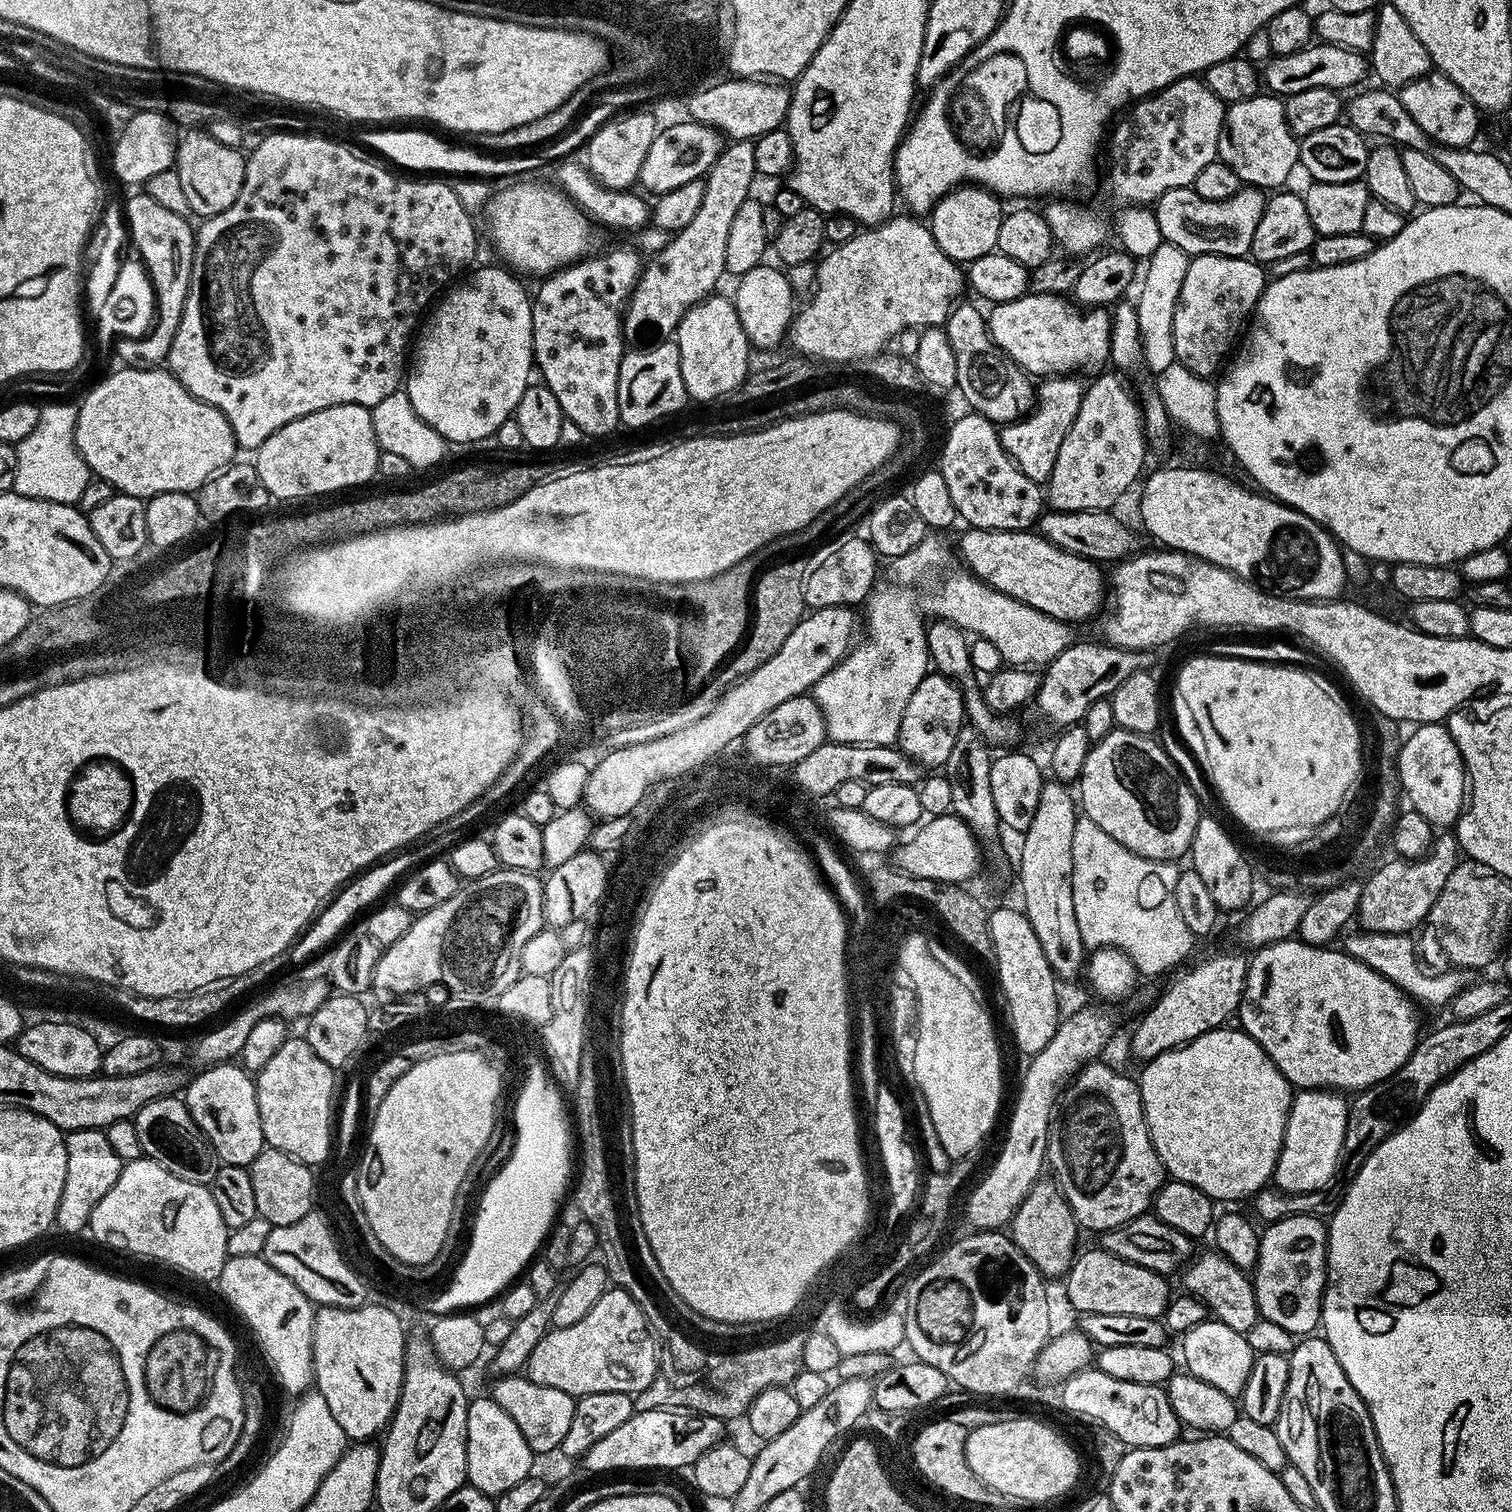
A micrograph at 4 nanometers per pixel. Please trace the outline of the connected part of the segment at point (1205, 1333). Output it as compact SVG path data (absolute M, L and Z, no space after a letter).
M1206 1318L1189 1332L1183 1333L1184 1360L1188 1363L1187 1371L1202 1382L1209 1383L1217 1390L1233 1398L1239 1398L1244 1392L1246 1378L1250 1378L1250 1370L1254 1366L1257 1353L1252 1352L1249 1337L1238 1330L1230 1330L1220 1320Z

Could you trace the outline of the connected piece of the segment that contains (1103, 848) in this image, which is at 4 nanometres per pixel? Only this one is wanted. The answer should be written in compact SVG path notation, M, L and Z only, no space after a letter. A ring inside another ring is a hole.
M1087 818L1077 819L1074 826L1073 849L1074 913L1082 942L1092 950L1119 948L1132 959L1141 977L1160 976L1175 964L1183 965L1192 952L1192 931L1178 914L1174 885L1180 868L1166 860L1142 858L1127 851L1106 830ZM1087 884L1101 884L1084 896Z

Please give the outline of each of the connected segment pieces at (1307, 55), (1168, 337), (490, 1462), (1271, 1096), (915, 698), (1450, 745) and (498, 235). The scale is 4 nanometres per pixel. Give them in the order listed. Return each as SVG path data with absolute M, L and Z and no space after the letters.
M1312 42L1307 47L1281 56L1273 55L1272 61L1262 68L1262 84L1269 93L1283 98L1290 94L1299 94L1302 90L1314 90L1314 86L1326 86L1337 90L1352 88L1360 84L1370 72L1370 60L1365 53L1345 50L1323 42Z
M1161 241L1154 254L1147 257L1145 263L1146 272L1144 274L1143 271L1142 274L1141 282L1143 276L1144 280L1135 306L1139 318L1140 340L1143 342L1144 365L1149 373L1156 376L1177 361L1173 340L1173 316L1190 260L1188 253L1180 247Z
M487 1395L471 1401L468 1406L466 1422L468 1441L466 1442L466 1462L468 1463L467 1483L471 1487L482 1490L493 1498L506 1490L518 1486L526 1477L533 1475L532 1460L534 1454L530 1446L526 1446L526 1438L522 1438L522 1430L514 1423L514 1418L498 1406Z
M1225 1026L1210 1030L1206 1034L1194 1038L1189 1044L1183 1044L1181 1048L1172 1048L1168 1052L1158 1054L1153 1060L1147 1061L1143 1067L1140 1076L1138 1075L1138 1095L1144 1107L1144 1121L1148 1123L1148 1133L1152 1139L1152 1145L1162 1162L1165 1173L1172 1180L1181 1180L1182 1183L1189 1183L1190 1186L1197 1187L1198 1190L1204 1191L1216 1202L1240 1200L1243 1196L1255 1197L1256 1193L1273 1179L1276 1163L1284 1145L1288 1111L1294 1095L1293 1085L1288 1083L1287 1078L1278 1070L1276 1063L1266 1054L1263 1046L1249 1032L1245 1032L1236 1026Z
M929 674L918 682L918 690L914 690L906 706L906 714L900 723L898 747L925 769L943 769L965 724L966 709L961 685L947 676Z
M1443 723L1417 725L1409 737L1401 743L1397 758L1398 776L1405 797L1412 802L1413 811L1422 814L1434 828L1439 826L1453 827L1458 821L1466 804L1468 794L1468 776L1466 762L1461 758L1457 744L1453 742L1447 727Z
M523 180L509 183L512 185L502 189L501 192L493 191L486 204L488 207L488 236L492 239L497 254L505 260L501 261L517 273L529 272L532 276L543 278L559 272L560 269L566 268L570 264L575 264L577 260L585 259L593 251L592 228L594 229L594 224L588 213L583 212L568 197L567 192L561 190L555 183L535 184L532 180Z

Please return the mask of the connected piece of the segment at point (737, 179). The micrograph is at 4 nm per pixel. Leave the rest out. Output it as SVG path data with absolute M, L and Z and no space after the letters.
M737 140L729 143L721 151L719 158L714 161L704 180L702 206L698 206L698 214L694 214L694 222L690 222L690 226L675 233L669 245L660 253L653 255L643 265L640 277L636 279L632 295L629 296L628 303L622 313L625 341L647 346L675 337L680 319L695 304L700 304L705 298L717 291L716 283L726 276L726 238L730 238L730 226L734 226L734 214L738 214L738 210L742 210L742 202L750 199L751 192L748 191L752 188L752 179L757 179L758 176L754 152L755 146L752 140Z

